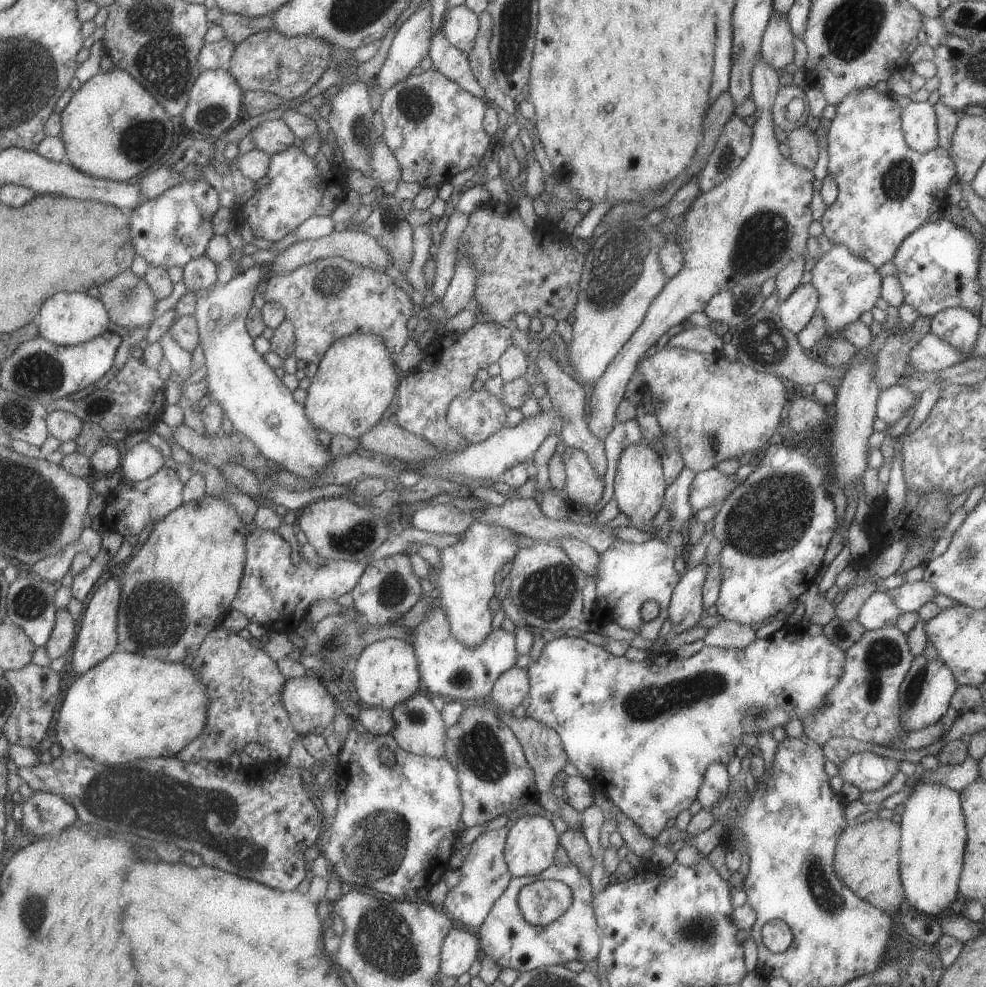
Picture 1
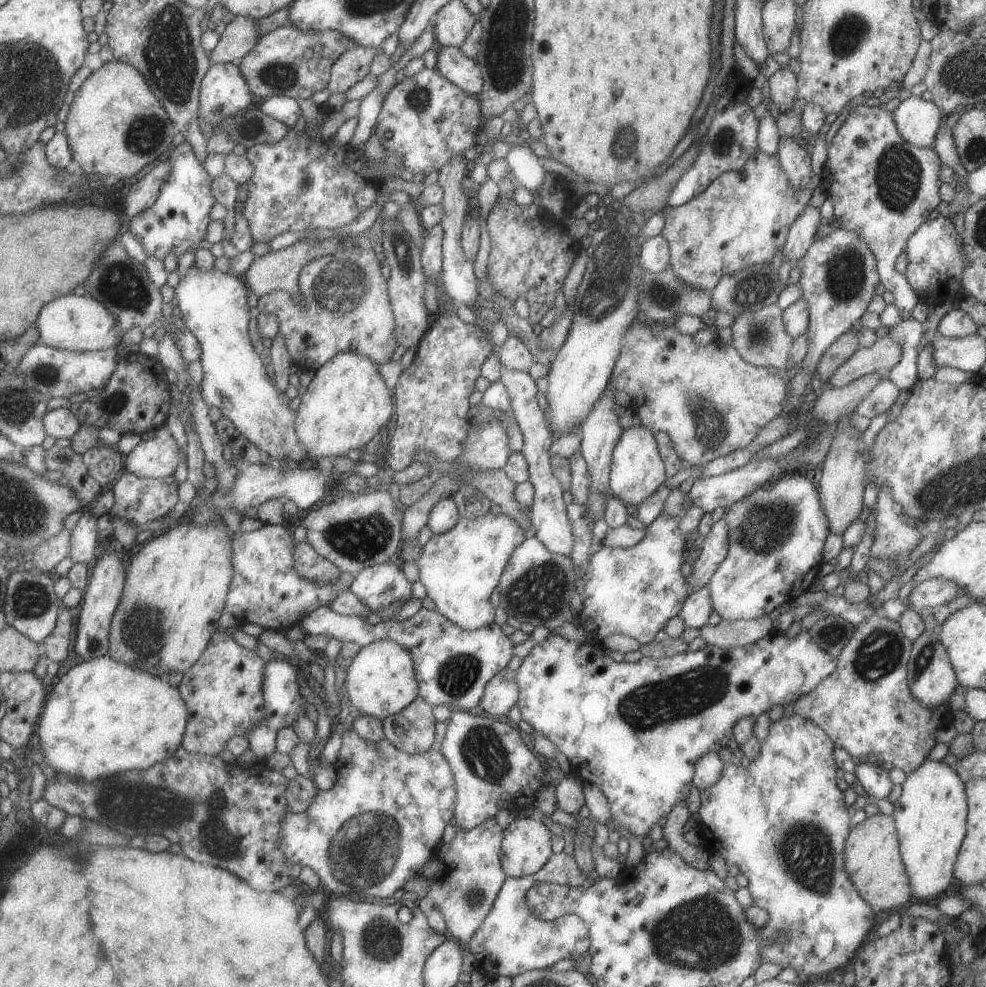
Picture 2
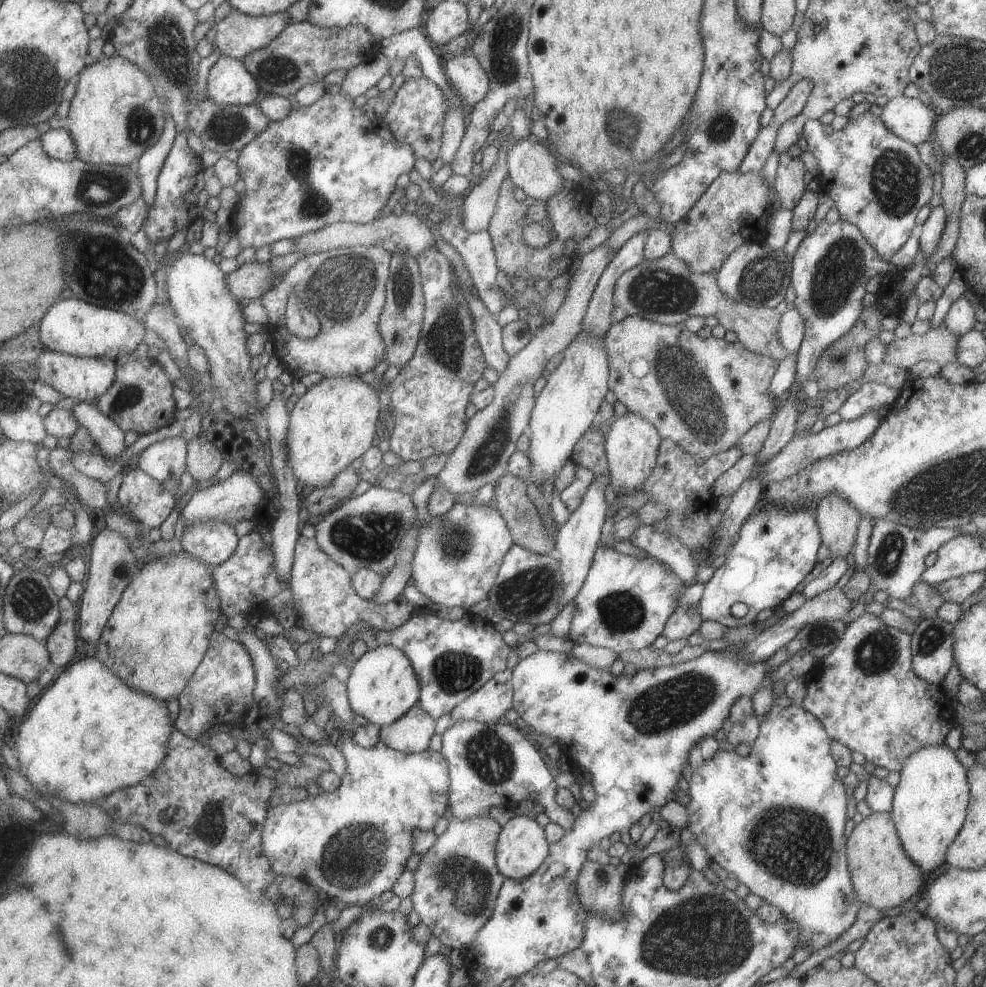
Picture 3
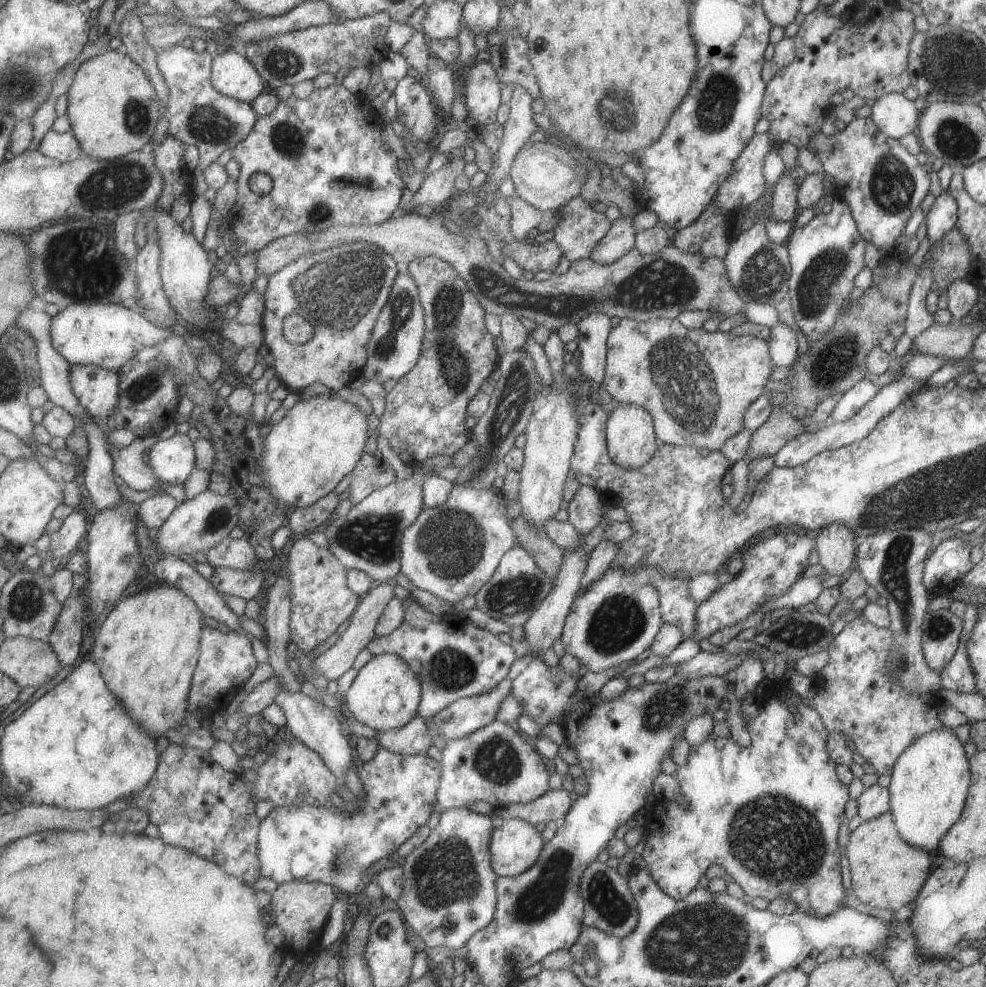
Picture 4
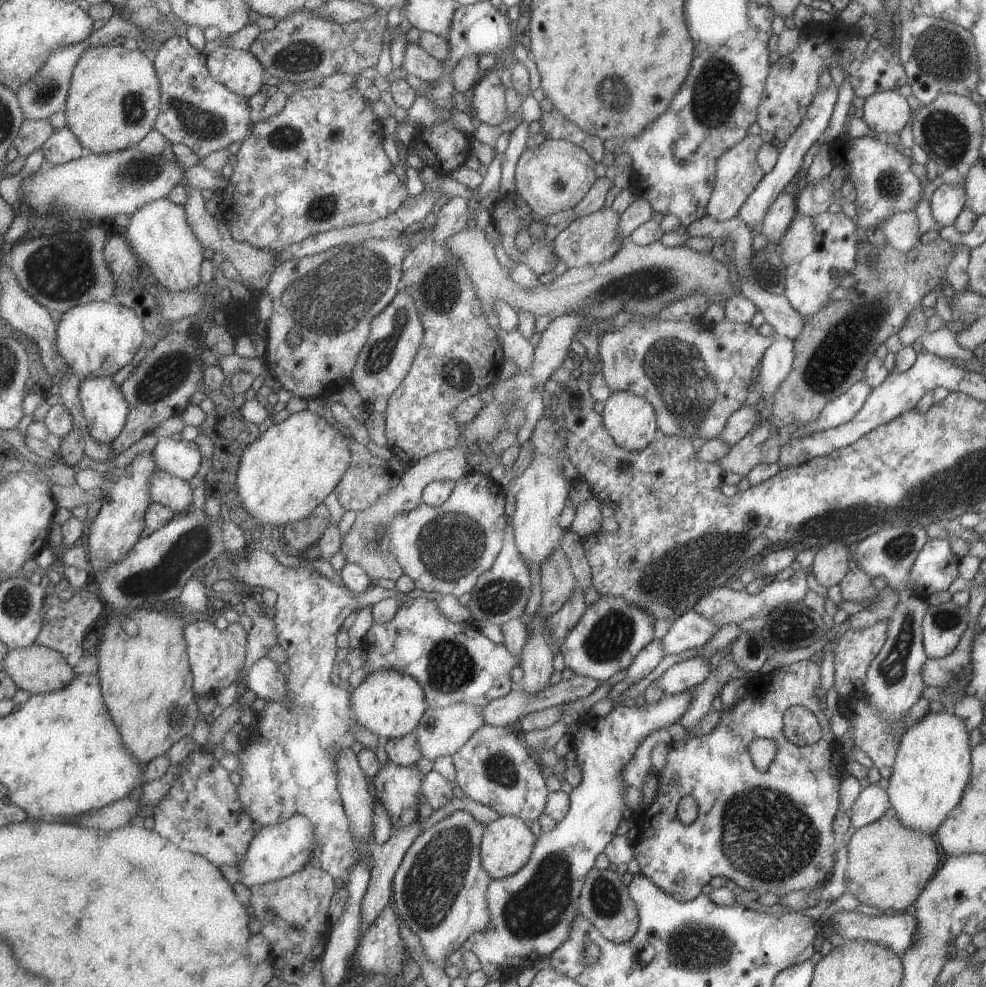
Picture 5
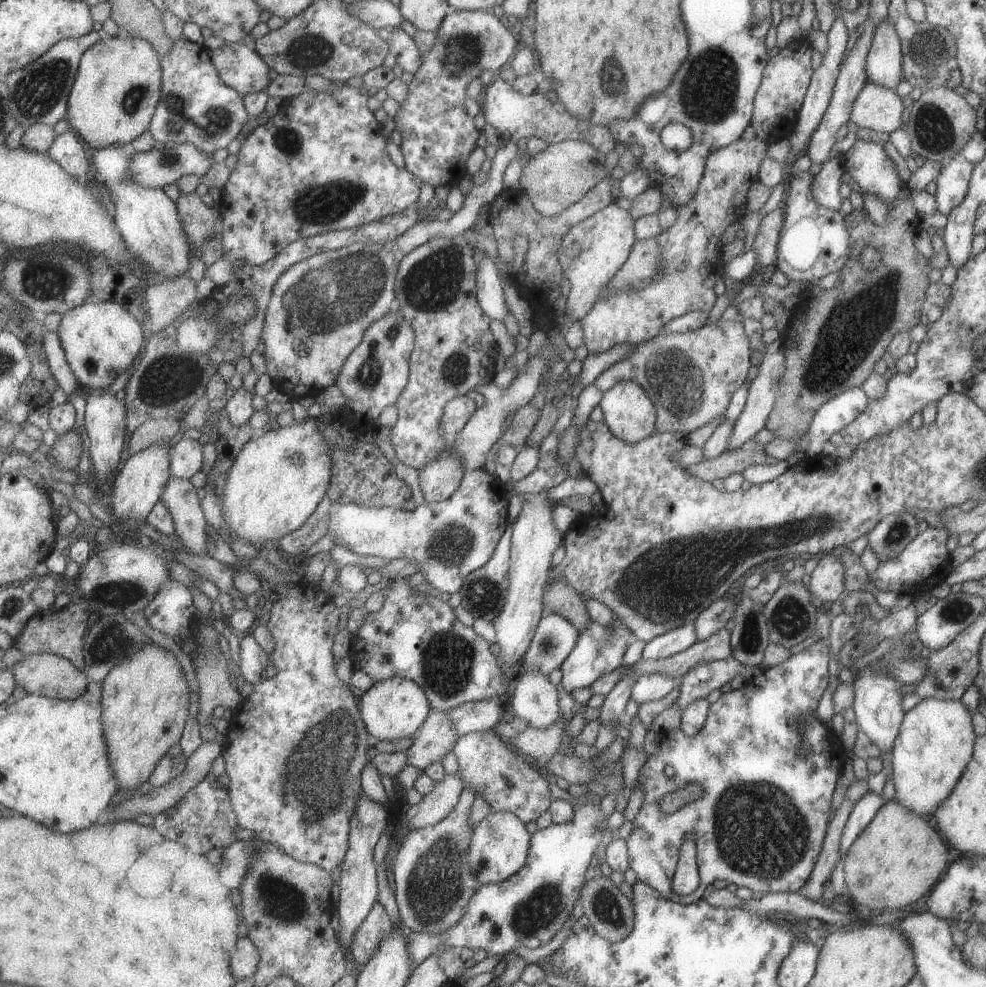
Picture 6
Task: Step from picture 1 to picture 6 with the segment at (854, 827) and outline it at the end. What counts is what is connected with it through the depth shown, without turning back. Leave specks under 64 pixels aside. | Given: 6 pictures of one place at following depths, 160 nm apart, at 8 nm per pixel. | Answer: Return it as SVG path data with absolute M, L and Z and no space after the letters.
M895 800L885 801L846 850L844 884L853 905L884 911L923 899L950 863L945 845L926 818Z

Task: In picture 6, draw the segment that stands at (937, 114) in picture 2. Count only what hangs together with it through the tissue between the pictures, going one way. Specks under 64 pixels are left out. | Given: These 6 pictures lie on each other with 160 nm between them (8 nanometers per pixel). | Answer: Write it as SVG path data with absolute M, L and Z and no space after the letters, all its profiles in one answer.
M866 82L854 98L848 120L859 128L875 132L893 132L904 123L906 110L893 89Z

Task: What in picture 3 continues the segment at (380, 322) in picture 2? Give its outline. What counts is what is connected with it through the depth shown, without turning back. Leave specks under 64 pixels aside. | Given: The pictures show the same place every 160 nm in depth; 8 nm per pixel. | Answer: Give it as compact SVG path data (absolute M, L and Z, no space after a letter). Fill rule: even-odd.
M371 245L309 253L285 272L283 281L262 296L270 316L274 353L285 367L299 372L293 377L299 378L309 372L319 372L325 378L360 376L383 359L384 346L378 320L384 305L390 255L381 247ZM291 294L297 294L320 322L320 329L312 339L297 337L287 328L285 312Z

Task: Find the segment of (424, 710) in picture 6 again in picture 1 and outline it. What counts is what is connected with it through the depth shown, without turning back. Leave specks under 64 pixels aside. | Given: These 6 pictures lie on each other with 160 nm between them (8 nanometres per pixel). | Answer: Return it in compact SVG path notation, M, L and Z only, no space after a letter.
M392 637L365 645L354 662L352 673L359 703L369 707L391 711L397 703L414 695L419 688L420 676L413 645Z

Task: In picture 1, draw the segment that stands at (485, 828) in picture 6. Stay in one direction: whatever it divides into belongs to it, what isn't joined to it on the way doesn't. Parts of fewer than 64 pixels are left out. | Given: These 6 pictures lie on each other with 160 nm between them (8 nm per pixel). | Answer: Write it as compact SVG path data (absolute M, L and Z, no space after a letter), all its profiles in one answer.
M521 815L509 828L504 842L503 856L508 871L513 877L538 875L553 862L558 845L557 832L549 819L540 815Z

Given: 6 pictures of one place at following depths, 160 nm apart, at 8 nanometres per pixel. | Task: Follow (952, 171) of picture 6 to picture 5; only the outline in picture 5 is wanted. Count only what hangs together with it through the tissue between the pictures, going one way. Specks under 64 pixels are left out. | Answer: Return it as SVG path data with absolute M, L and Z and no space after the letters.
M943 182L933 191L929 206L936 225L935 230L954 224L957 215L964 209L965 199L963 182L957 186Z

